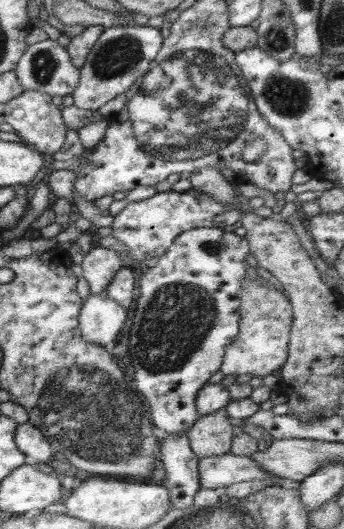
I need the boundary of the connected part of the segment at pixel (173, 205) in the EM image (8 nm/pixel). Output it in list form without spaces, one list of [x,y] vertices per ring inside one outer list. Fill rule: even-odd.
[[[196,188],[186,192],[158,192],[150,198],[139,202],[128,203],[119,213],[113,216],[111,235],[122,242],[130,253],[127,255],[136,262],[150,263],[172,244],[176,234],[198,227],[221,227],[238,225],[240,212],[232,206],[216,203]]]

